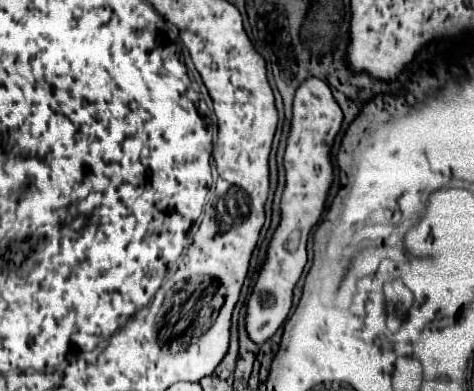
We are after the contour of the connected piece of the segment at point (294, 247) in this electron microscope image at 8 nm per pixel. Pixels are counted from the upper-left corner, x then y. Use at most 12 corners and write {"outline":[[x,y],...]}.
{"outline":[[321,79],[293,101],[281,223],[247,305],[267,341],[287,319],[333,183],[343,113]]}

